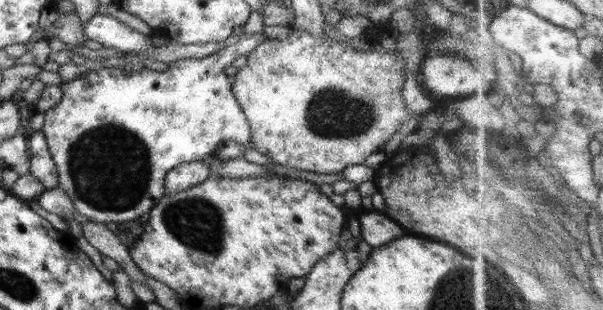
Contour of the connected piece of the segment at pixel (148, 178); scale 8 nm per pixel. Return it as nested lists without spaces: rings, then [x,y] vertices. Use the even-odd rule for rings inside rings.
[[[264,31],[259,34],[250,34],[245,38],[239,39],[235,44],[229,46],[229,48],[221,48],[221,50],[206,56],[205,58],[194,59],[184,58],[176,60],[169,65],[169,71],[155,71],[144,67],[139,68],[122,68],[122,67],[103,67],[98,70],[89,70],[75,74],[73,80],[62,82],[59,88],[62,90],[61,100],[53,107],[44,112],[45,121],[44,126],[41,128],[41,132],[45,135],[48,149],[50,150],[52,159],[54,160],[56,169],[58,170],[58,186],[61,190],[65,190],[75,206],[75,212],[85,215],[89,221],[97,222],[97,224],[117,223],[139,220],[139,218],[145,214],[150,213],[155,205],[161,201],[165,196],[164,178],[165,175],[172,171],[173,168],[180,164],[190,163],[193,161],[200,161],[209,155],[215,154],[215,150],[219,142],[225,140],[233,140],[237,144],[241,145],[242,149],[245,149],[244,159],[247,162],[255,164],[271,164],[272,160],[255,148],[247,149],[247,145],[250,142],[250,124],[246,119],[245,113],[238,103],[234,92],[232,91],[232,80],[229,80],[229,76],[225,74],[225,67],[231,65],[231,62],[238,56],[248,55],[259,43],[263,42],[263,39],[267,40]]]

